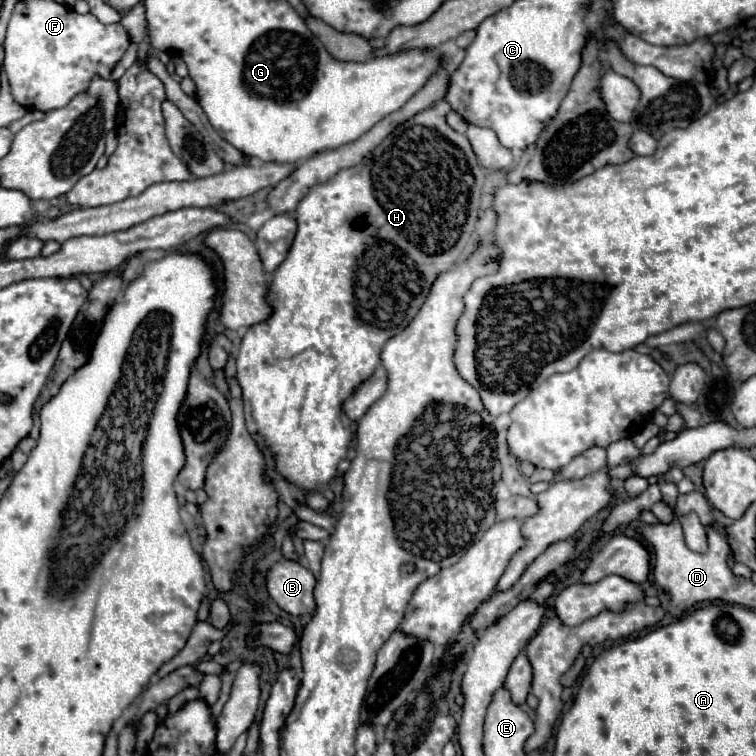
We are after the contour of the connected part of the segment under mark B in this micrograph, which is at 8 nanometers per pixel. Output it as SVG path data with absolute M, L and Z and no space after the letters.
M279 560L267 574L269 596L289 614L315 612L315 576L297 560Z

